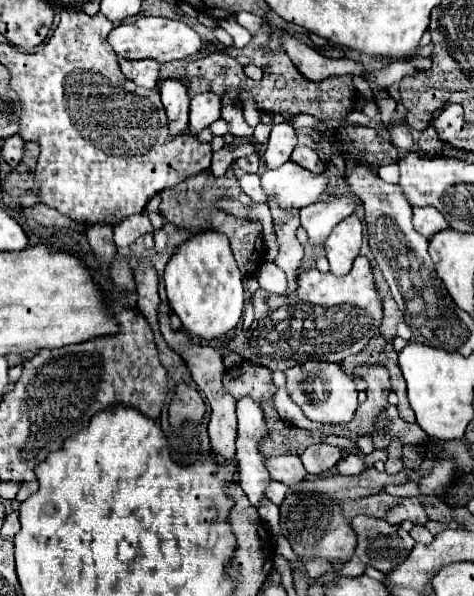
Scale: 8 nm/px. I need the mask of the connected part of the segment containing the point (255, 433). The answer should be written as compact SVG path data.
M241 398L237 402L237 418L239 418L239 436L237 436L239 484L241 484L243 492L247 494L251 506L259 508L267 500L265 488L271 482L271 476L267 474L267 468L265 468L265 456L259 452L259 440L267 436L267 424L265 424L263 408L259 404L255 404L255 400L251 400L251 398Z

